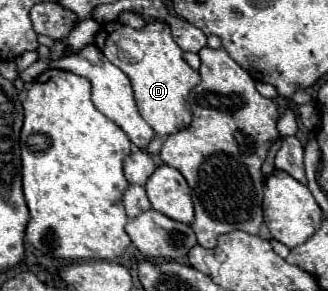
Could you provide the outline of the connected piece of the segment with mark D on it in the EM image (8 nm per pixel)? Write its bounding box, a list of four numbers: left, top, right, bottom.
[94,21,200,137]

